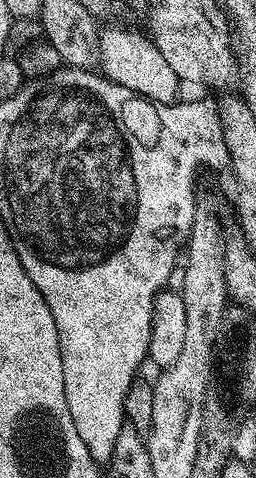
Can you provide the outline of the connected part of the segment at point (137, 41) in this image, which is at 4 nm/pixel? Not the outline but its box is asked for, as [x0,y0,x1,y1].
[98,27,182,105]

